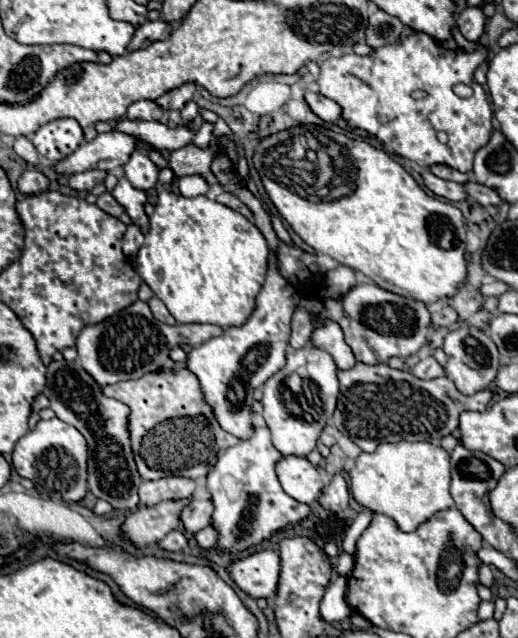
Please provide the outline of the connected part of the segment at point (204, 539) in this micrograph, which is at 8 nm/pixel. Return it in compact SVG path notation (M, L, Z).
M206 526L204 530L200 530L196 534L196 542L202 546L202 548L212 548L218 544L218 532L214 526Z

